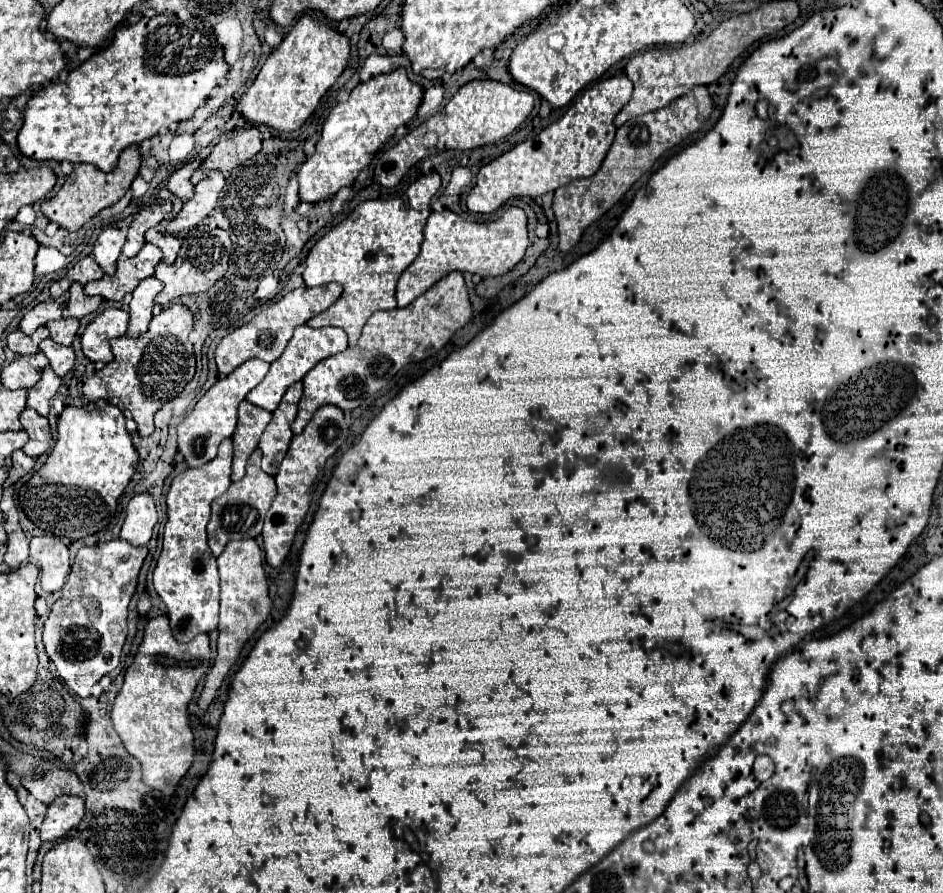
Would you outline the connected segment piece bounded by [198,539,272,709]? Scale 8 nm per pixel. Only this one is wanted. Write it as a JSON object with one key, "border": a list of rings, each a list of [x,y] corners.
{"border":[[[254,539],[230,541],[226,545],[224,553],[218,557],[218,569],[220,569],[220,587],[222,587],[218,655],[206,677],[204,689],[200,693],[200,699],[198,699],[200,709],[206,709],[212,703],[224,677],[228,675],[230,667],[236,663],[242,647],[256,633],[256,629],[266,621],[266,617],[270,615],[270,609],[272,609],[272,601],[268,595],[268,581],[266,581],[266,573],[262,567],[262,551]]]}

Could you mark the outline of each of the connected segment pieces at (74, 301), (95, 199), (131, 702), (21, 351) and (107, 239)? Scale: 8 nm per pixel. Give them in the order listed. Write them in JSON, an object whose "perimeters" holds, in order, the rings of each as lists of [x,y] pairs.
{"perimeters":[[[[74,283],[70,287],[70,299],[64,307],[64,317],[76,317],[76,319],[82,319],[84,315],[88,313],[94,313],[102,303],[102,297],[88,297],[84,295],[82,291],[82,285],[80,283]]],[[[130,145],[126,151],[122,151],[118,165],[110,173],[104,173],[92,165],[74,165],[74,171],[66,177],[66,183],[62,185],[62,189],[52,199],[44,199],[40,211],[50,221],[58,223],[62,229],[78,231],[86,221],[90,221],[102,209],[114,205],[118,199],[122,199],[122,195],[130,189],[130,183],[138,175],[140,161],[142,159],[138,153],[138,145]]],[[[164,615],[154,617],[146,625],[144,639],[134,655],[132,665],[126,669],[122,689],[118,691],[118,695],[114,699],[110,719],[112,719],[112,725],[118,733],[118,737],[122,739],[126,751],[140,761],[144,783],[164,795],[172,795],[176,791],[178,781],[186,775],[186,771],[192,765],[194,735],[188,725],[188,703],[194,695],[198,681],[208,671],[208,667],[210,667],[210,639],[208,639],[208,635],[202,633],[196,639],[192,639],[190,643],[178,643],[172,635],[168,617],[164,617]]],[[[38,327],[34,335],[24,335],[22,331],[14,331],[8,335],[6,343],[10,347],[10,351],[14,351],[16,355],[32,355],[32,353],[38,353],[38,345],[42,339],[48,337],[48,329],[46,327]]],[[[104,229],[96,243],[94,243],[94,259],[98,261],[98,265],[102,267],[104,273],[112,275],[116,271],[116,261],[122,253],[122,247],[124,247],[124,241],[126,241],[126,235],[120,231],[120,229]]]]}

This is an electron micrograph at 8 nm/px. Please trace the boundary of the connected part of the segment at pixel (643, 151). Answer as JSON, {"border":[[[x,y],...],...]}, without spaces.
{"border":[[[694,87],[684,97],[672,101],[668,107],[658,109],[654,113],[646,113],[640,117],[630,119],[616,131],[616,139],[604,157],[600,169],[586,179],[570,181],[568,185],[556,189],[554,193],[554,215],[558,221],[558,235],[560,243],[558,249],[568,253],[582,237],[588,225],[598,221],[614,203],[618,203],[624,193],[646,173],[652,169],[652,165],[662,157],[668,149],[680,145],[690,133],[700,131],[710,115],[712,115],[712,99],[708,95],[706,87]]]}

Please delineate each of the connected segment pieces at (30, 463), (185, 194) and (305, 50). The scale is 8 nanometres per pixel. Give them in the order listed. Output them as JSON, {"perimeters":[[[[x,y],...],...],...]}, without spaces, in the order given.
{"perimeters":[[[[14,451],[12,453],[12,469],[10,475],[6,479],[6,485],[14,485],[20,477],[24,477],[26,473],[30,473],[34,469],[34,459],[28,457],[24,451]]],[[[194,159],[194,161],[186,163],[184,167],[176,169],[176,171],[168,177],[168,185],[166,185],[168,191],[170,191],[172,195],[180,197],[182,201],[192,199],[192,195],[194,195],[194,185],[190,183],[190,177],[192,177],[192,173],[194,173],[198,167],[200,167],[200,161]]],[[[310,15],[296,21],[290,33],[262,65],[252,87],[242,95],[236,111],[252,125],[268,125],[278,131],[296,131],[318,107],[322,95],[342,75],[350,55],[350,41],[328,25],[320,25]]]]}

